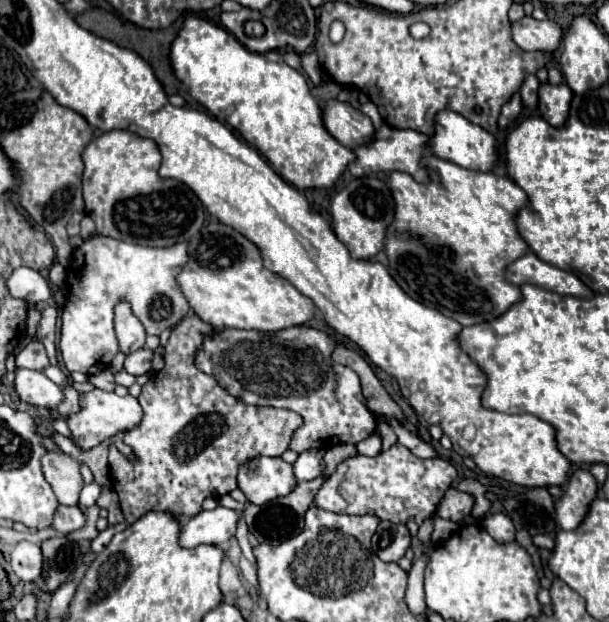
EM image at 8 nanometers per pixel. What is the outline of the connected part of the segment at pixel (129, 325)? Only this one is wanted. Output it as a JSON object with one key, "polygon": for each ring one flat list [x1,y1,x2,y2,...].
{"polygon":[[118,303,114,323,116,323,116,337,120,343,120,351,124,355,130,355,144,347,146,331,144,331,142,323,132,315,128,303]]}

